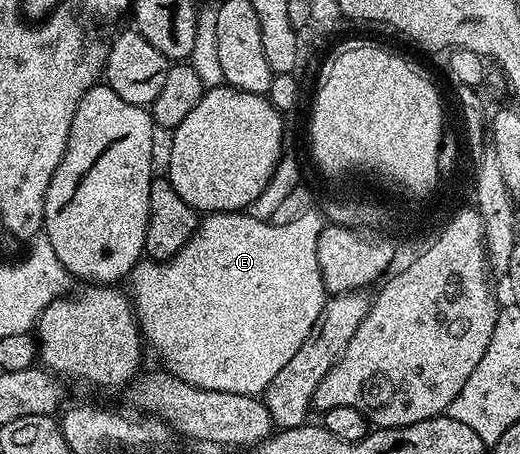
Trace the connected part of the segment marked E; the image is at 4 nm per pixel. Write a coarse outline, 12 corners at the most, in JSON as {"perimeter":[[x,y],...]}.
{"perimeter":[[210,212],[128,275],[143,339],[255,396],[328,297],[323,215]]}

